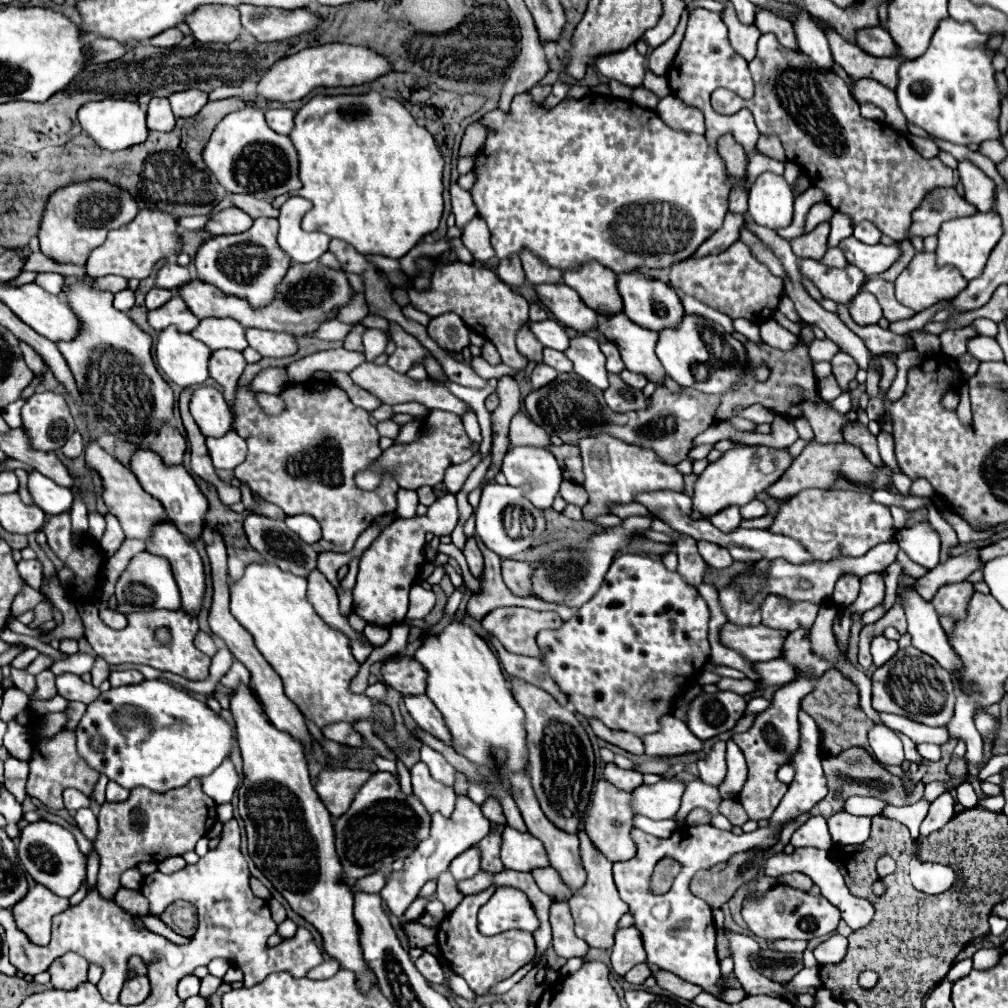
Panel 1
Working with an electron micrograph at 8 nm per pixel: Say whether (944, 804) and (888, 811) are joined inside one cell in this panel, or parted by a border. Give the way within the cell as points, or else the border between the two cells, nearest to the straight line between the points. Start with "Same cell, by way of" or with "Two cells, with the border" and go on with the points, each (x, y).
Two cells, with the border (919, 836), (920, 826), (922, 825), (922, 822), (924, 821), (926, 814), (928, 813), (931, 803)

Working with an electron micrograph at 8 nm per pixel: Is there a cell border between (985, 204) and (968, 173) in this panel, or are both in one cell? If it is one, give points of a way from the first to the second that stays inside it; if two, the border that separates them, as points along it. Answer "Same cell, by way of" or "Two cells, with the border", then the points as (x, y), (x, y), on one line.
Same cell, by way of (982, 187)

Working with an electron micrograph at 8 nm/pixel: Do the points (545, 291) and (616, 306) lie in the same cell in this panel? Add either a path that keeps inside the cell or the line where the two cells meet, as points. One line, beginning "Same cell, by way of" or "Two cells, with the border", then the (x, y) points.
Two cells, with the border (562, 283), (576, 290), (580, 298), (599, 315)

